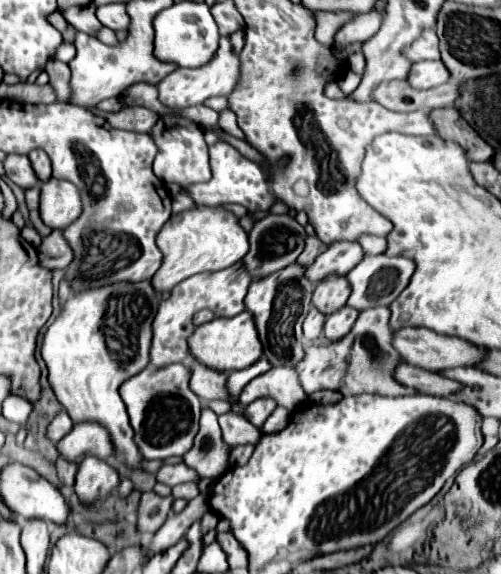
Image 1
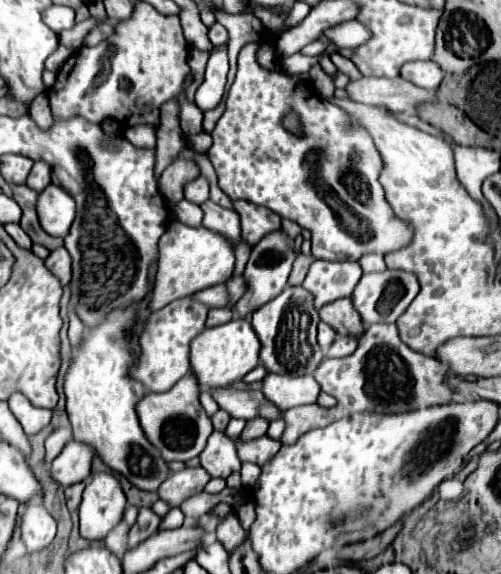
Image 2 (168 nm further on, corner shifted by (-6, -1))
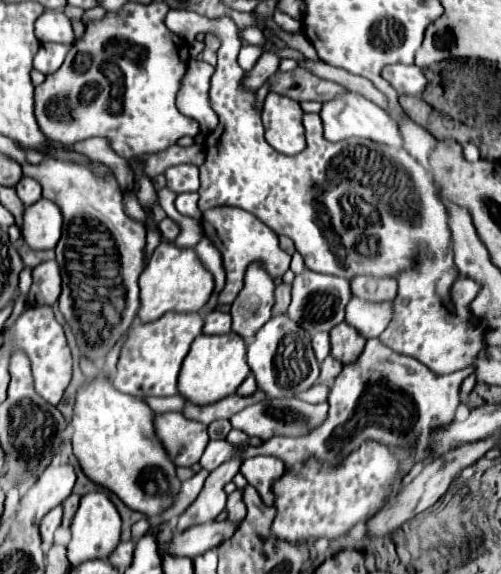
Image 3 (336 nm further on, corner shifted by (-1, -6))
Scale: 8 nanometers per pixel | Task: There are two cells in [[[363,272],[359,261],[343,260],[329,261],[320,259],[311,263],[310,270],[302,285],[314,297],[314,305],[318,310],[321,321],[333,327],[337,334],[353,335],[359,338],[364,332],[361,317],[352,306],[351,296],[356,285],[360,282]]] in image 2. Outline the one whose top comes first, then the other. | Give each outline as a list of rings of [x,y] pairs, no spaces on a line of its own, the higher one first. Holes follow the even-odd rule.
[[[320,259],[311,263],[302,285],[313,295],[316,310],[320,310],[335,299],[352,296],[362,275],[359,261]]]
[[[351,296],[335,299],[331,303],[326,303],[318,310],[321,321],[333,327],[337,334],[353,335],[359,338],[364,332],[361,317],[352,306]]]

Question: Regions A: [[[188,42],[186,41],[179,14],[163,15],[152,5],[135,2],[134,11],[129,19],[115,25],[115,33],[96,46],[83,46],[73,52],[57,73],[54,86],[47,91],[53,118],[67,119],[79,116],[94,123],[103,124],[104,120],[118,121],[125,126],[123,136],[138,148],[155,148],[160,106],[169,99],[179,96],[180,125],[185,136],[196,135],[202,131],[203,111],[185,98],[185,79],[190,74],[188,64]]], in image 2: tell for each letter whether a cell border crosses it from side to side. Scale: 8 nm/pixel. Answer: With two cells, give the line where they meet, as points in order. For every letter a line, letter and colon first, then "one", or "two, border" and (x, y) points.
A: two, border (125, 126), (139, 123), (148, 123), (154, 126)

